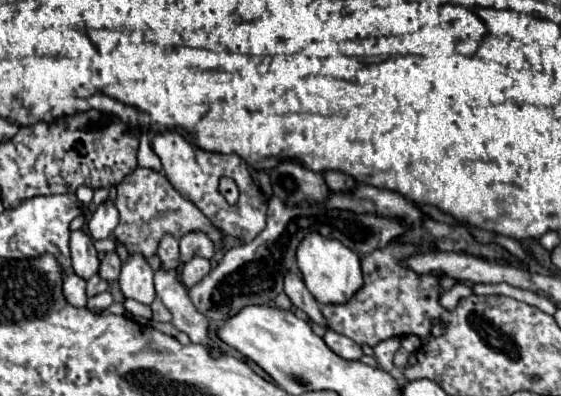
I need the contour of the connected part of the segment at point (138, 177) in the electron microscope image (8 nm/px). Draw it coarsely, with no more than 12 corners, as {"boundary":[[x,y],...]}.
{"boundary":[[163,173],[117,185],[113,235],[149,259],[165,233],[223,233]]}

